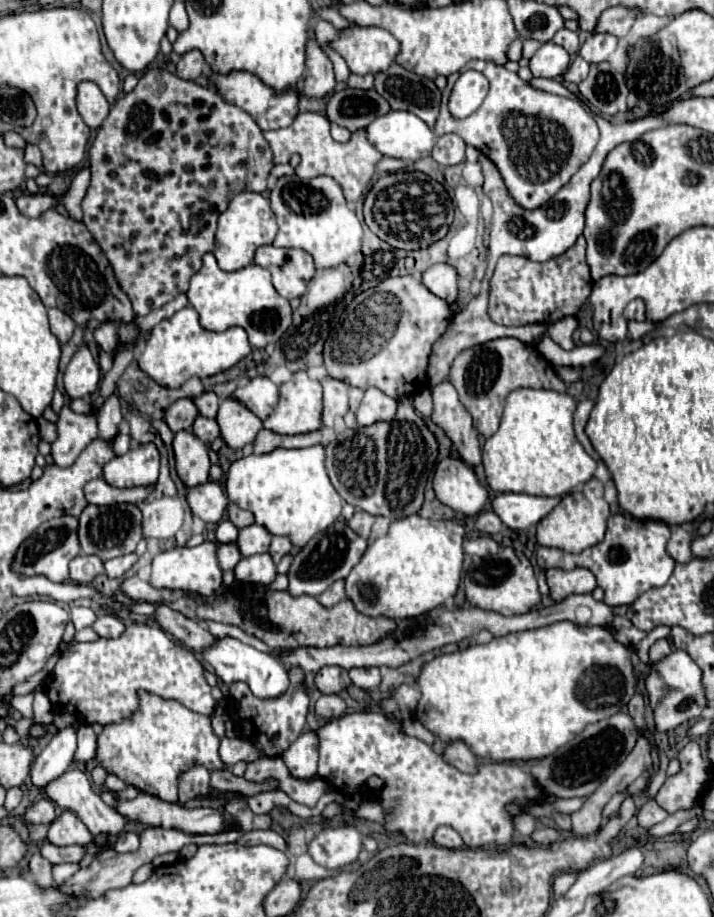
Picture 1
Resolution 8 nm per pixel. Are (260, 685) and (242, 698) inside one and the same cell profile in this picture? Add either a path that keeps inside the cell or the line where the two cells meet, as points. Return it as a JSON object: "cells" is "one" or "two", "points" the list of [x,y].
{"cells":"two","points":[[229,685],[238,681],[245,682],[257,698],[279,698],[289,689],[290,678],[288,671]]}

